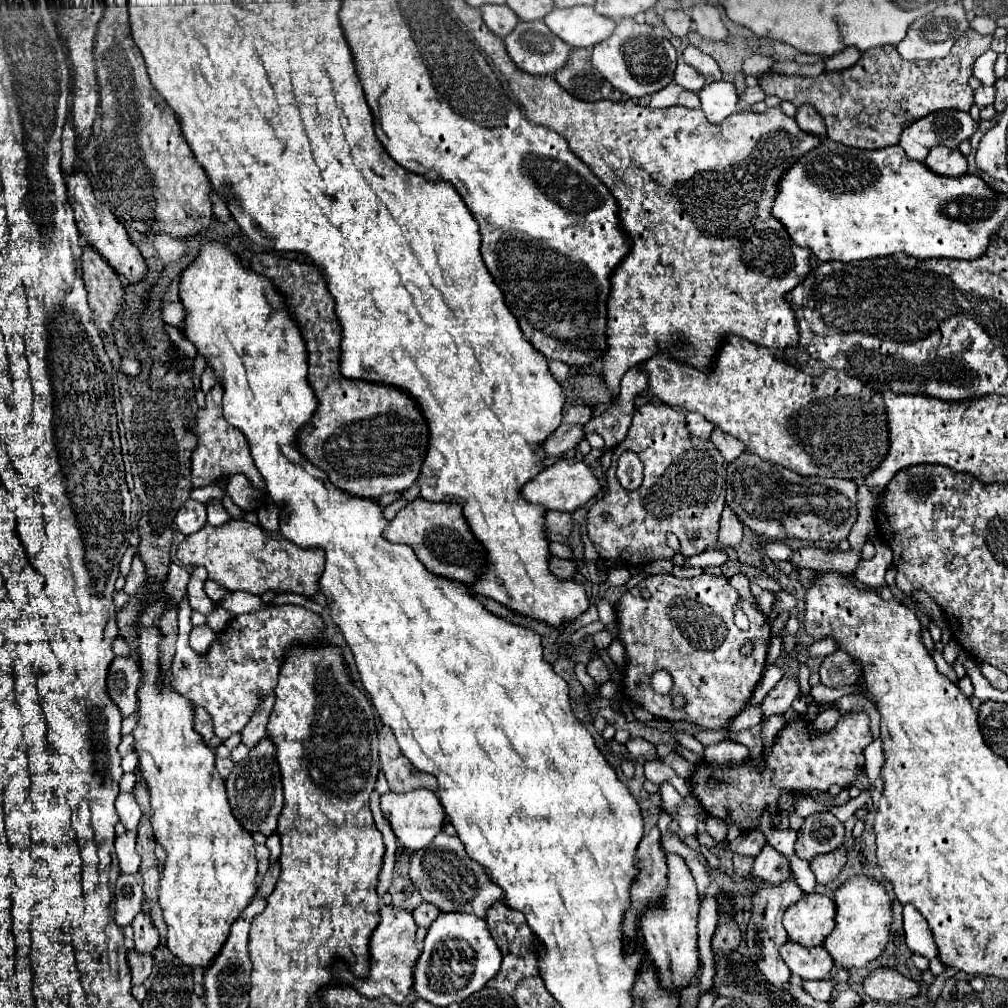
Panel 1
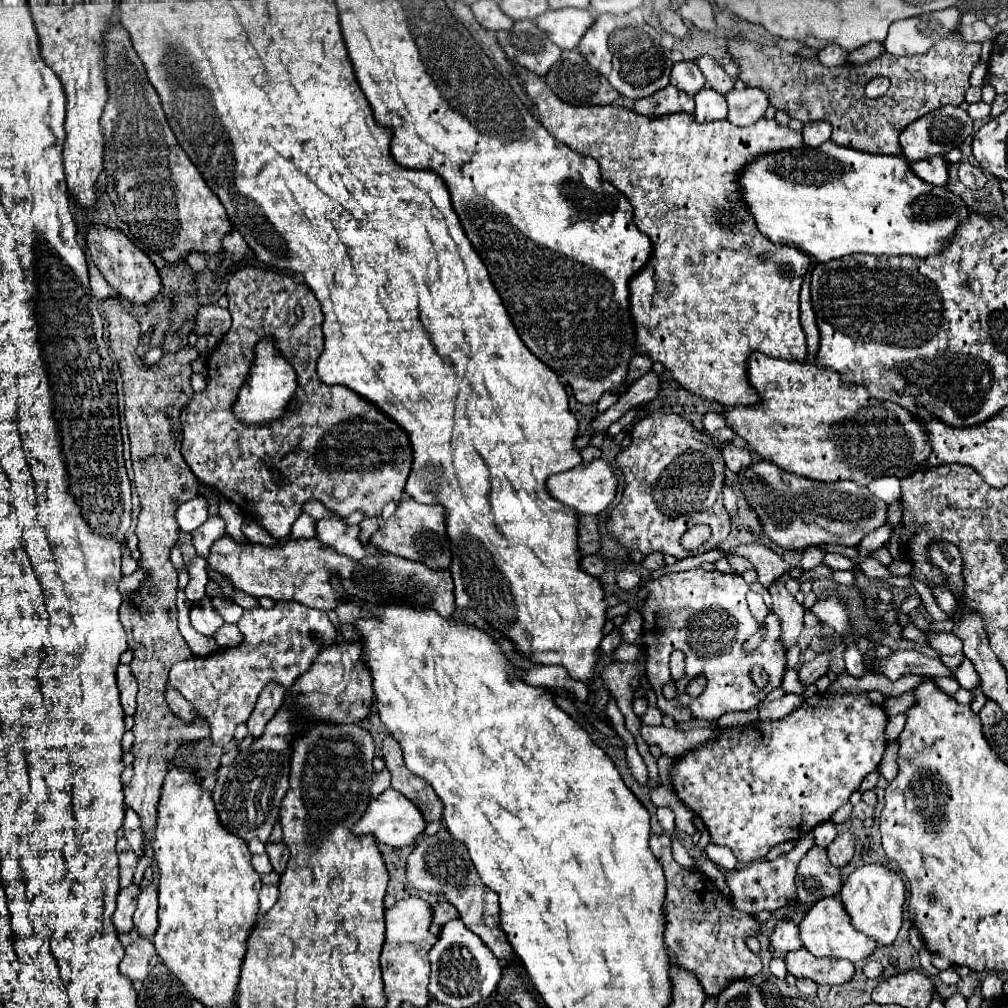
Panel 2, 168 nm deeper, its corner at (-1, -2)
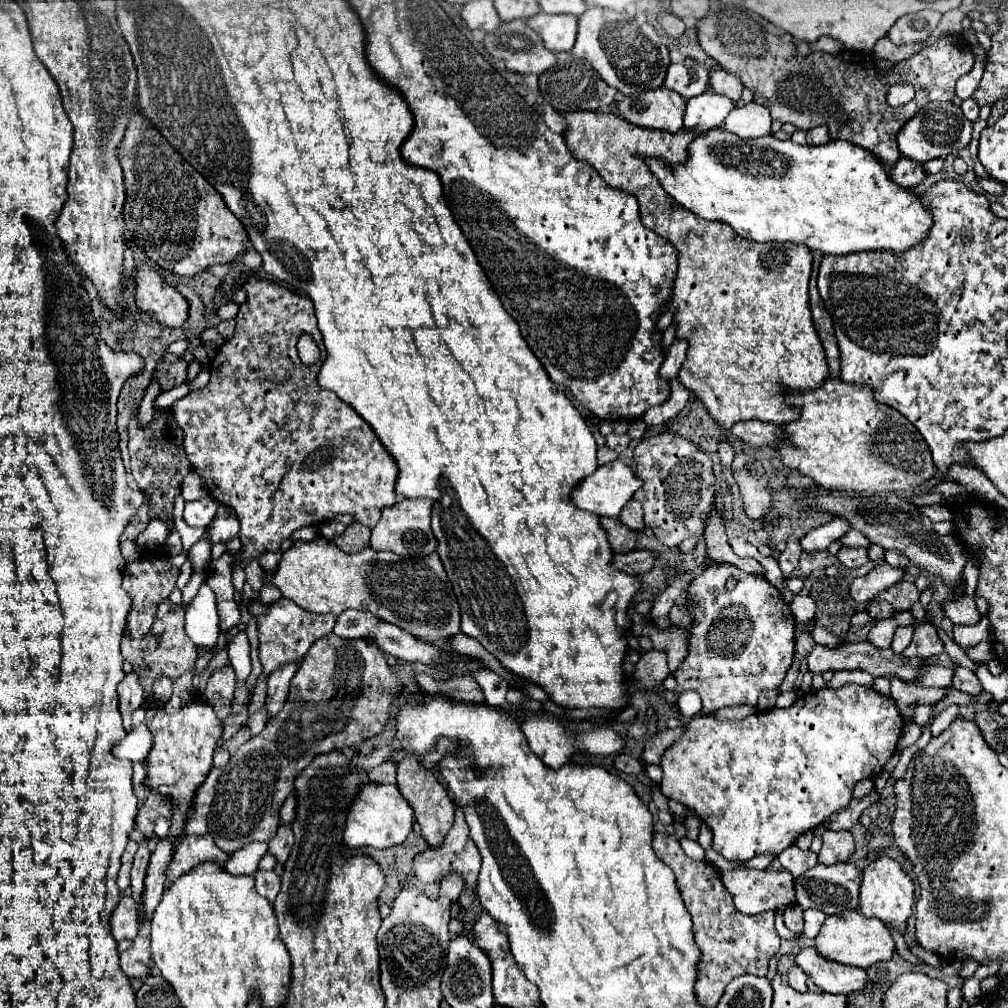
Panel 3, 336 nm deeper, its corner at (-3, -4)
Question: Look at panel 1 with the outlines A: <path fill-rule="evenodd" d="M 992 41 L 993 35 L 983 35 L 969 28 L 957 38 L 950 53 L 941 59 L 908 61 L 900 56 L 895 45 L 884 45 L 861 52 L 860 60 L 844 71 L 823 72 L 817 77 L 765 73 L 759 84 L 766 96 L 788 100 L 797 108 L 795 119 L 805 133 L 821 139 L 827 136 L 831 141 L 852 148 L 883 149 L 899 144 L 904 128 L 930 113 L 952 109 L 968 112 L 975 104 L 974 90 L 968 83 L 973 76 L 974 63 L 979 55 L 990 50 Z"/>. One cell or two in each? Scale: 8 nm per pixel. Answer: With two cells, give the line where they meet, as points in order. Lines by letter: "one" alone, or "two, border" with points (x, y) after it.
A: two, border (797, 108), (803, 103), (810, 104), (821, 116), (827, 135)

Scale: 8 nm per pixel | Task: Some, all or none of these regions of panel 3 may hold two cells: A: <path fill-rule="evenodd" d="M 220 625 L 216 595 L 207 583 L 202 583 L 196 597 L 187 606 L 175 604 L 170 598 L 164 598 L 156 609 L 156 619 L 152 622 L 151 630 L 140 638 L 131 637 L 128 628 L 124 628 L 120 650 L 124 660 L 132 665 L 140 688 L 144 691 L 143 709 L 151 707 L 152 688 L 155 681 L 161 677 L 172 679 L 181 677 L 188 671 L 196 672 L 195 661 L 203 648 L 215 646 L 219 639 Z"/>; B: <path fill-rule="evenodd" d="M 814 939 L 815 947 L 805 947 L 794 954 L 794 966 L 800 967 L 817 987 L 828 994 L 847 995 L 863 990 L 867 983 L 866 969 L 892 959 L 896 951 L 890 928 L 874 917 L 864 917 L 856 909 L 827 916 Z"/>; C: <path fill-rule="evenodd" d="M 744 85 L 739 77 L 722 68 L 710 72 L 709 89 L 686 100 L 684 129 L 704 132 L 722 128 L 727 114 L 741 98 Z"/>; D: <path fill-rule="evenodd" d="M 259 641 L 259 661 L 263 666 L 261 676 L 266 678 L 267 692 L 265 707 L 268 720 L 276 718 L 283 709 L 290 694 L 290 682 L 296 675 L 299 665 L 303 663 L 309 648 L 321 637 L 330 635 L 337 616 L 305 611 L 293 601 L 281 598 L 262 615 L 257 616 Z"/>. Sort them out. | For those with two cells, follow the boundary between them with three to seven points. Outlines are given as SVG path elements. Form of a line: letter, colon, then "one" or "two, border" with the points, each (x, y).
A: two, border (185, 607), (183, 616), (184, 631), (200, 649)
B: two, border (814, 947), (815, 951), (825, 958), (865, 970)
C: two, border (709, 89), (723, 94), (734, 102)
D: two, border (298, 665), (296, 663), (284, 664), (275, 669), (266, 678)

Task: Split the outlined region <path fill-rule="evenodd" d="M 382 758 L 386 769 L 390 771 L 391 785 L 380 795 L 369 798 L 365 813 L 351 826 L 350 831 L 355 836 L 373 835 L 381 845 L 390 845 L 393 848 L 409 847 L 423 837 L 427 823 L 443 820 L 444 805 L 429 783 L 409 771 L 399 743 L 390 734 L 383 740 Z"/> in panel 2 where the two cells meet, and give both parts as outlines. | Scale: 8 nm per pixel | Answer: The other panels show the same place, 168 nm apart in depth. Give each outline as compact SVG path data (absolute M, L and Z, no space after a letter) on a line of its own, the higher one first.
M390 734L383 740L382 758L392 777L390 787L417 806L426 824L442 821L444 805L441 799L429 783L409 771L399 743Z
M390 786L380 795L371 796L365 813L351 826L353 835L373 835L379 844L390 845L393 848L405 848L414 845L422 838L426 827L425 818L417 806L405 795L398 793Z

